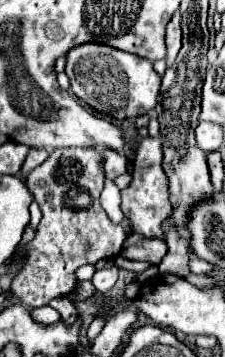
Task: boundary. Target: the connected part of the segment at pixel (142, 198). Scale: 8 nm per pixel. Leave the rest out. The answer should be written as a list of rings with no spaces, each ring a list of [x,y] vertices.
[[[150,136],[143,138],[136,149],[133,160],[133,173],[130,185],[121,191],[121,209],[129,219],[135,233],[143,233],[145,237],[163,237],[162,222],[171,217],[171,205],[169,205],[168,179],[161,167],[163,161],[162,144],[158,138]]]

